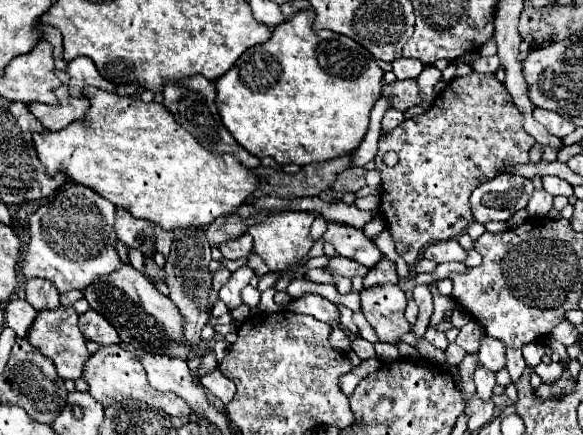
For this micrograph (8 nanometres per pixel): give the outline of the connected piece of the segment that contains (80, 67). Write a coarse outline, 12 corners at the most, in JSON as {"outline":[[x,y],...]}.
{"outline":[[76,57],[64,69],[70,95],[82,97],[86,85],[100,87],[100,73],[88,57]]}

